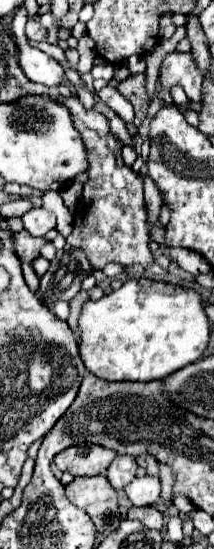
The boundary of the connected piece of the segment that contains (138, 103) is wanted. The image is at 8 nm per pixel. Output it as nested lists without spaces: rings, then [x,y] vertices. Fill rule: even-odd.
[[[131,74],[123,82],[119,82],[117,92],[133,104],[135,111],[133,124],[141,126],[141,122],[147,114],[147,108],[149,108],[149,100],[147,100],[147,94],[145,94],[145,74],[137,74],[137,76]]]

